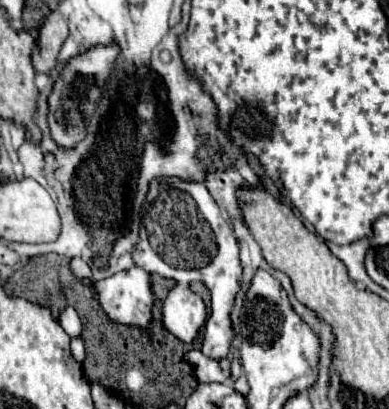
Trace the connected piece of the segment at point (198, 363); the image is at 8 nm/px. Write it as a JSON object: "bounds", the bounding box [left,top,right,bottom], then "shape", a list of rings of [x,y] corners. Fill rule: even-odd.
{"bounds":[185,348,225,382],"shape":[[[197,348],[189,350],[185,354],[185,360],[193,366],[195,376],[197,376],[199,382],[223,382],[225,380],[219,364],[215,360],[207,358],[201,350],[197,350]]]}

